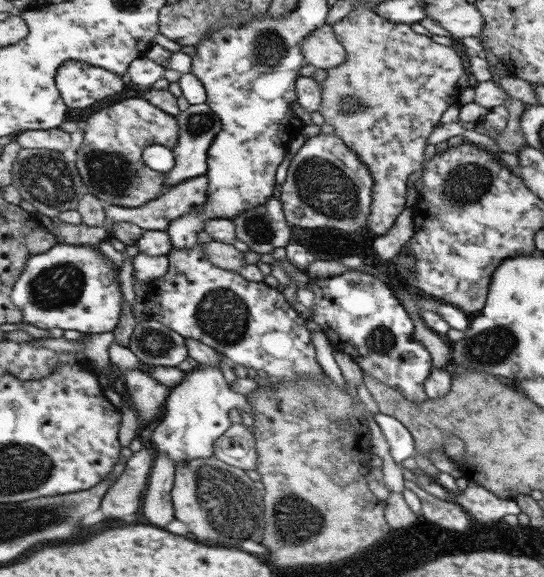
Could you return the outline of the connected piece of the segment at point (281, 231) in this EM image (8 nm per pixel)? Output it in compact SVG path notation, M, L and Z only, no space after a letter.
M273 194L264 203L238 212L231 222L234 224L235 237L254 253L270 253L276 247L284 247L292 242L291 226L283 216L279 198Z

